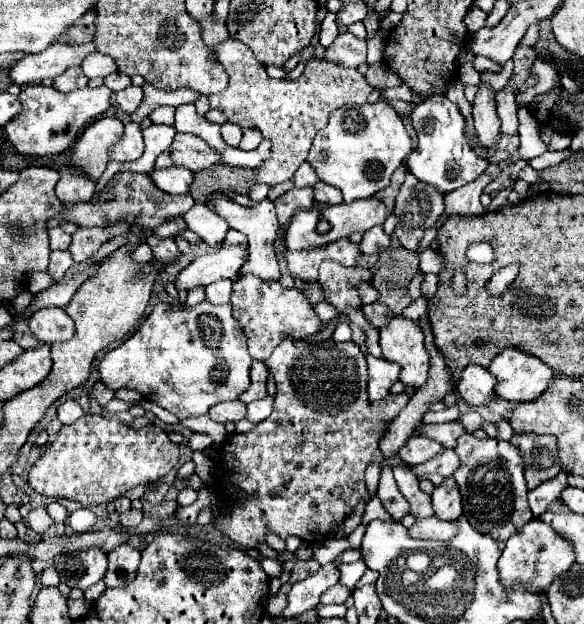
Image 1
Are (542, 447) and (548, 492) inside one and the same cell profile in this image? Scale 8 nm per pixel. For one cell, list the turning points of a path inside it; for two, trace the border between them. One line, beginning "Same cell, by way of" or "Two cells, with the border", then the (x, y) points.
Two cells, with the border (528, 490), (533, 490), (535, 489), (535, 487), (541, 486), (541, 483), (549, 482), (549, 479), (554, 479), (562, 470)

